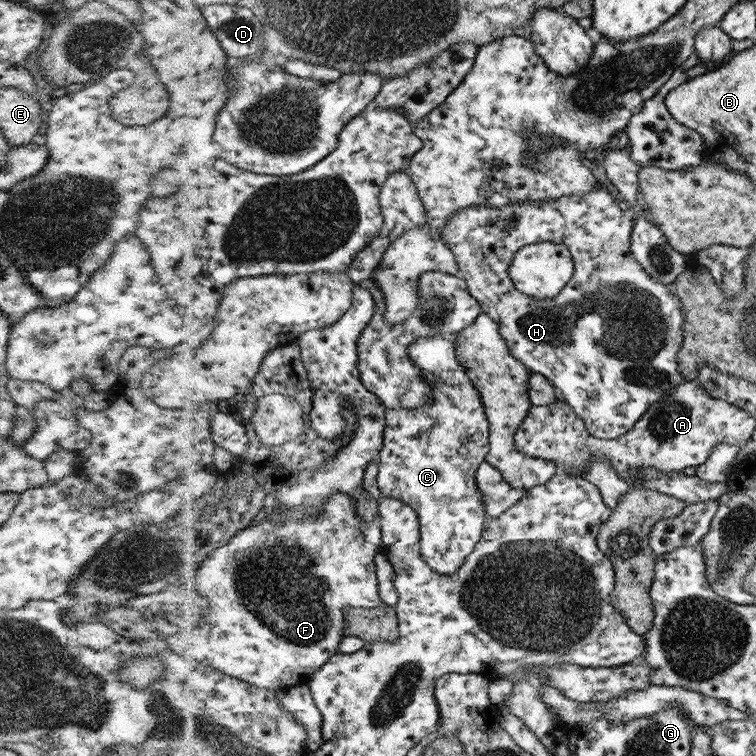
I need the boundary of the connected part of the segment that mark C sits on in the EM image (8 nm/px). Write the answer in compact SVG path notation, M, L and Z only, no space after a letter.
M433 336L418 339L410 346L410 357L416 365L424 368L428 381L432 381L433 401L424 408L389 410L385 445L380 454L380 491L383 496L403 500L416 509L420 515L424 560L436 572L451 574L458 571L466 562L467 556L475 550L474 545L484 530L484 522L488 520L482 491L476 487L475 474L489 451L489 423L478 389L469 383L466 367L458 365L456 342L452 338Z

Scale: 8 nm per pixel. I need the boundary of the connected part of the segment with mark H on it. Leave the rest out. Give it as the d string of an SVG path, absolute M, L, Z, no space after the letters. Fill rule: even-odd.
M599 184L595 190L591 190L586 195L561 196L560 198L550 199L550 201L538 201L538 203L532 203L532 201L509 203L508 205L491 206L490 208L469 206L451 216L445 223L443 234L441 234L444 236L444 242L458 256L459 273L470 286L471 295L475 296L475 299L482 302L484 306L489 306L487 315L499 324L499 333L505 340L506 347L510 349L512 357L516 361L520 361L524 367L528 368L528 371L539 373L548 378L548 381L559 390L560 396L586 422L591 435L604 440L618 438L624 435L626 431L630 431L647 414L648 408L654 405L657 400L663 399L664 396L670 394L670 391L676 390L680 384L688 382L684 379L684 374L680 373L679 364L680 348L683 347L683 340L686 338L686 331L684 330L686 315L682 310L680 299L672 292L670 286L657 281L646 271L637 260L635 253L630 252L630 232L632 232L632 224L628 222L628 218L624 218L624 212L620 210L618 203L614 202L612 194ZM548 241L565 244L570 249L571 255L574 257L576 276L568 280L567 286L560 291L556 298L541 301L520 292L515 287L515 283L508 272L508 267L514 260L515 254L524 247Z

